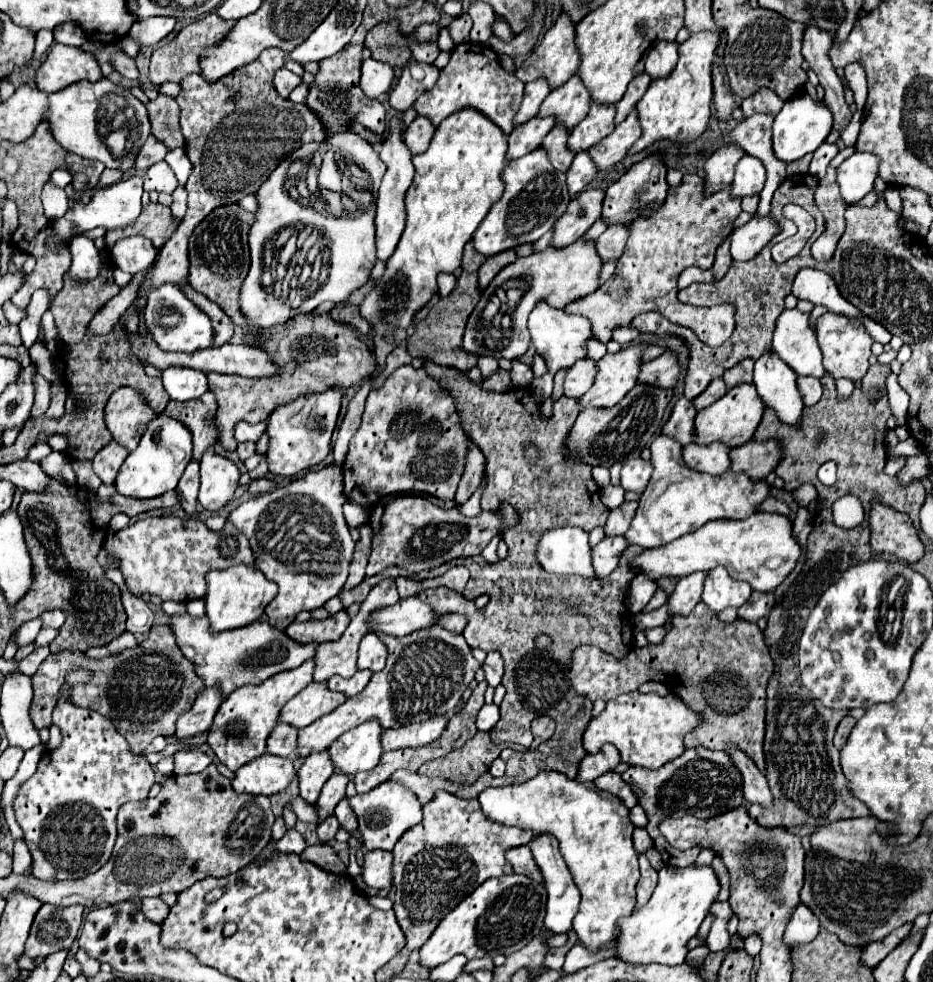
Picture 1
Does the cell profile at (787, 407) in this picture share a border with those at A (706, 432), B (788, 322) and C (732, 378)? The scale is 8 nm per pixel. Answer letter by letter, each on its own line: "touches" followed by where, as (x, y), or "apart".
A: touches (759, 395)
B: touches (785, 362)
C: touches (753, 371)

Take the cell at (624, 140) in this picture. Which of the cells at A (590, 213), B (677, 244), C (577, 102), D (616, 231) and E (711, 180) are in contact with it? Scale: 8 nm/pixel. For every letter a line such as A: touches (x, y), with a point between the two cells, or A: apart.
A: apart
B: apart
C: apart
D: apart
E: apart

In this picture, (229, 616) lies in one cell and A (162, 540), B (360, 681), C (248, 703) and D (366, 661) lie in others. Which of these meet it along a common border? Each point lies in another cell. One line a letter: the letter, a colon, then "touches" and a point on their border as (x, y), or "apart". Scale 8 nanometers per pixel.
A: touches (222, 569)
B: apart
C: apart
D: apart

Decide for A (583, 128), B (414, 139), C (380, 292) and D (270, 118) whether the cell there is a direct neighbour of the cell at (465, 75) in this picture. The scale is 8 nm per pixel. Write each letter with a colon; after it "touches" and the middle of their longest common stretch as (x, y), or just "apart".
A: apart
B: touches (428, 118)
C: touches (481, 112)
D: apart

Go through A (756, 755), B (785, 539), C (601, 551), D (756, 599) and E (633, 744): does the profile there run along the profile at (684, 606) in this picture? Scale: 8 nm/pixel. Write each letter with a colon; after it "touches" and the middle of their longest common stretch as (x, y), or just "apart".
A: touches (689, 613)
B: touches (691, 573)
C: apart
D: apart
E: apart

